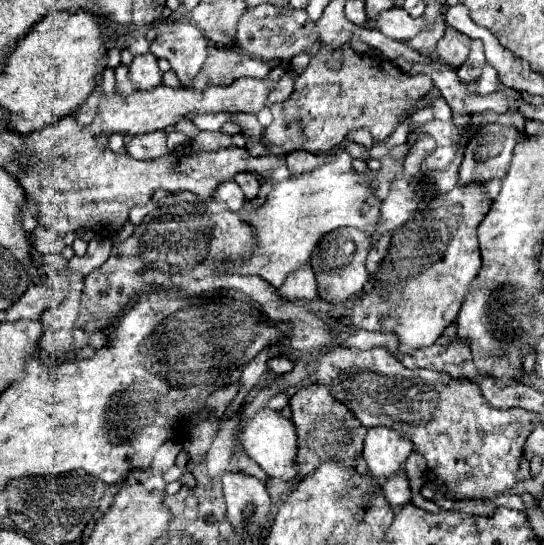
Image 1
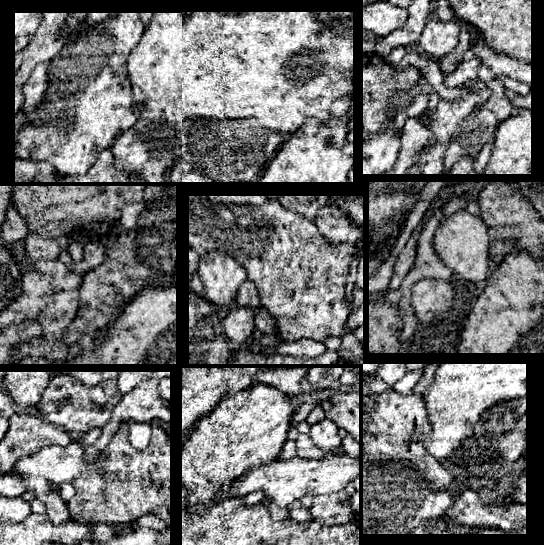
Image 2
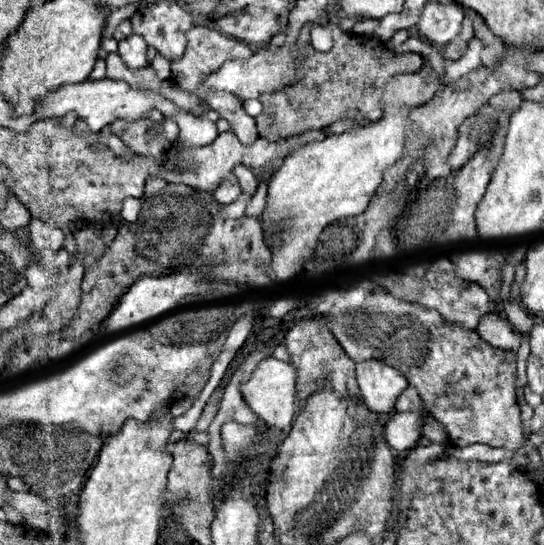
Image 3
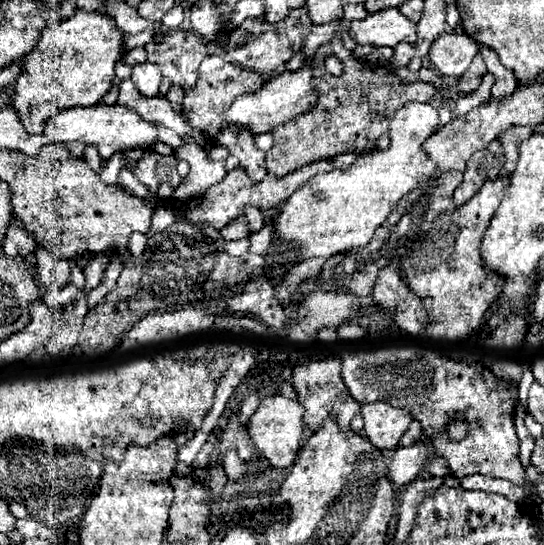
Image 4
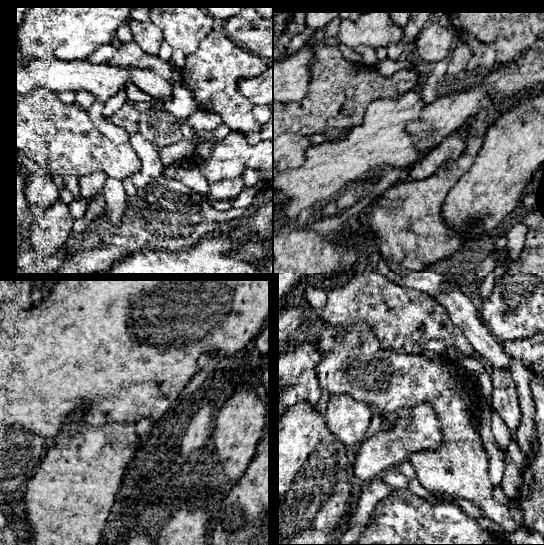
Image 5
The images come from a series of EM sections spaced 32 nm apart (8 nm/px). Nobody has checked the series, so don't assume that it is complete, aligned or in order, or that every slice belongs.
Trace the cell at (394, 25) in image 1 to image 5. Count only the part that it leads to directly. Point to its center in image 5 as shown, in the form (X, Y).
(374, 28)

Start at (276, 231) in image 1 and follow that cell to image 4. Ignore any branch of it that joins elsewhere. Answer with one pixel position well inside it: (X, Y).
(352, 204)

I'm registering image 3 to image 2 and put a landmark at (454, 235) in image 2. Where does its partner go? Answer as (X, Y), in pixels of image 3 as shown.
(260, 382)

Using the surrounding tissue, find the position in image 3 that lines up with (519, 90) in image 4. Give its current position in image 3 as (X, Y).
(507, 55)

